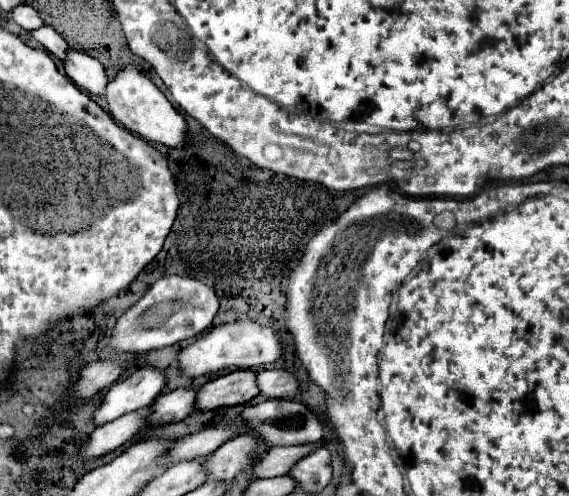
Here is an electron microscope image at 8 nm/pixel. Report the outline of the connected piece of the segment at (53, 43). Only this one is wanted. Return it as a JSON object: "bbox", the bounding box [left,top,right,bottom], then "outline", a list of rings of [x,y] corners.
{"bbox":[31,25,69,61],"outline":[[[45,25],[43,29],[37,29],[37,31],[31,31],[31,35],[49,51],[53,53],[59,61],[65,61],[65,55],[67,55],[67,49],[69,45],[65,43],[65,39],[49,25]]]}

